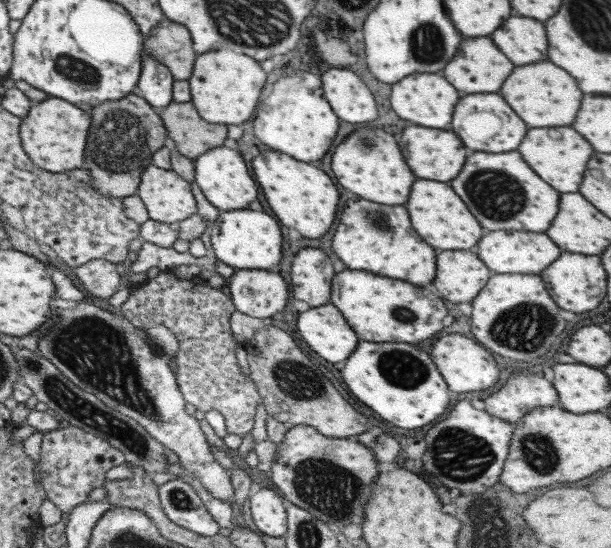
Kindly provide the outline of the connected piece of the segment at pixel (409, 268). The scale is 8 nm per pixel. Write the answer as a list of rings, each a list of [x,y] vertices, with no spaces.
[[[349,199],[339,213],[339,223],[331,241],[333,253],[347,269],[371,271],[401,281],[407,279],[411,285],[427,285],[435,275],[435,253],[411,229],[405,207],[387,207],[363,199]]]

